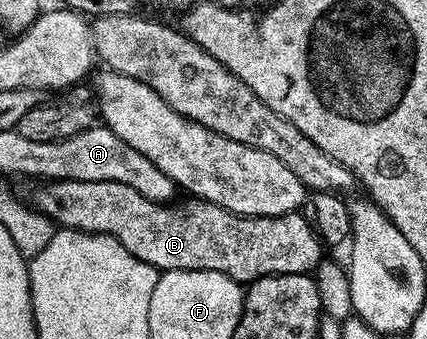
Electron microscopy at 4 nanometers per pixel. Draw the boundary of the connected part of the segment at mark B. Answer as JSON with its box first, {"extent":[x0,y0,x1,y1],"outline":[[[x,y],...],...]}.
{"extent":[30,180,322,284],"outline":[[[86,180],[75,182],[45,181],[30,197],[31,205],[41,214],[51,218],[57,227],[65,230],[81,230],[87,234],[106,233],[114,236],[126,252],[138,256],[146,264],[163,272],[166,270],[209,270],[222,272],[235,282],[247,284],[271,274],[312,274],[322,261],[320,237],[310,228],[303,213],[283,214],[273,218],[245,218],[213,202],[189,197],[181,206],[155,202],[142,192],[134,192],[130,184],[118,184],[110,180]]]}

